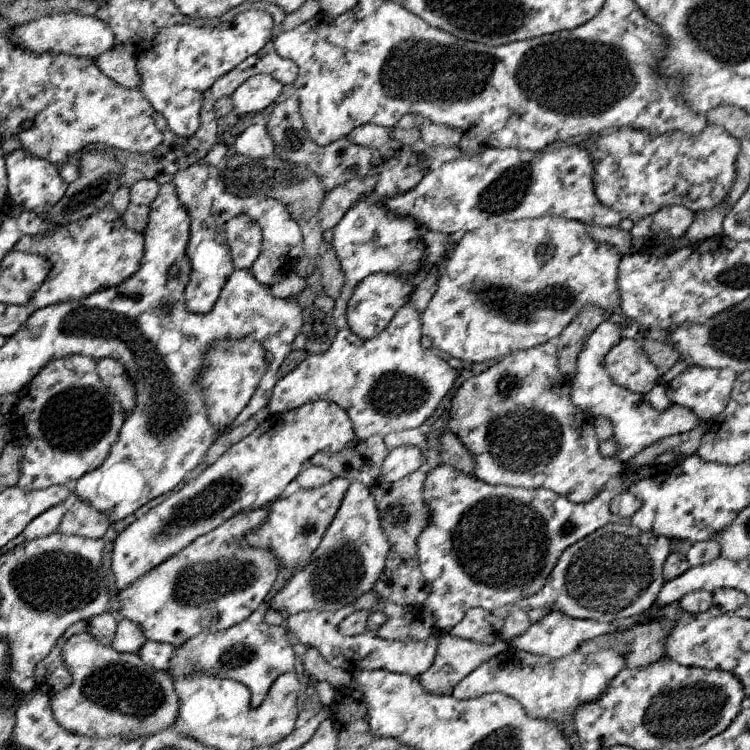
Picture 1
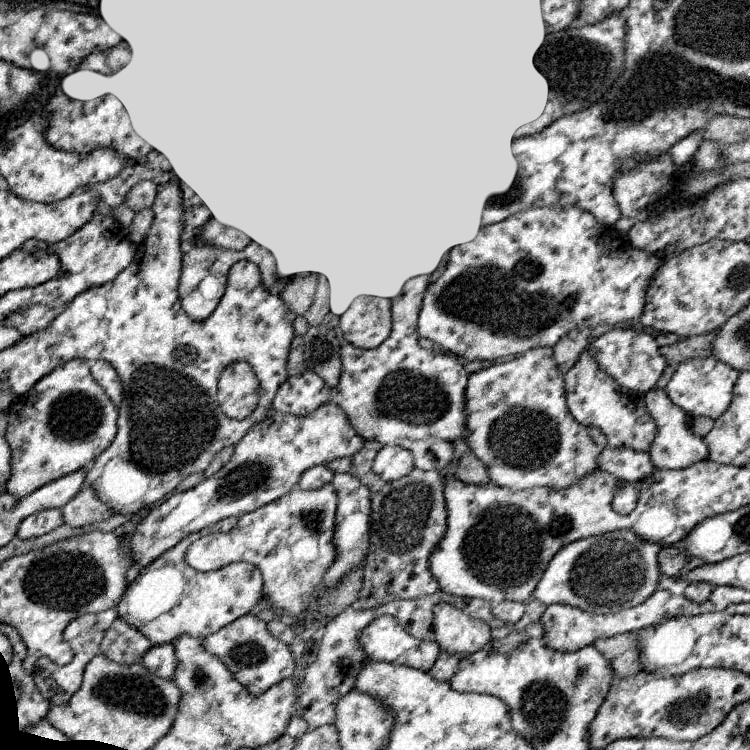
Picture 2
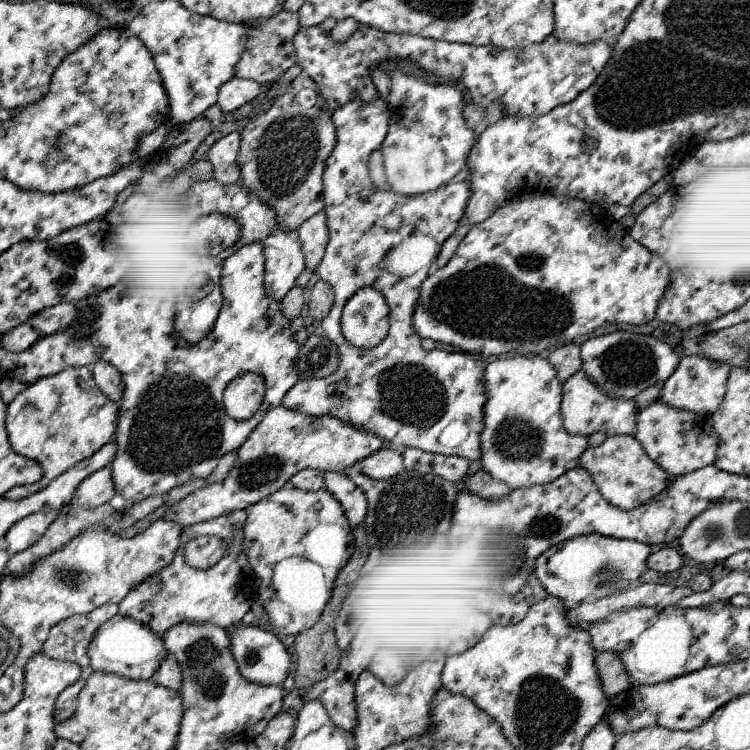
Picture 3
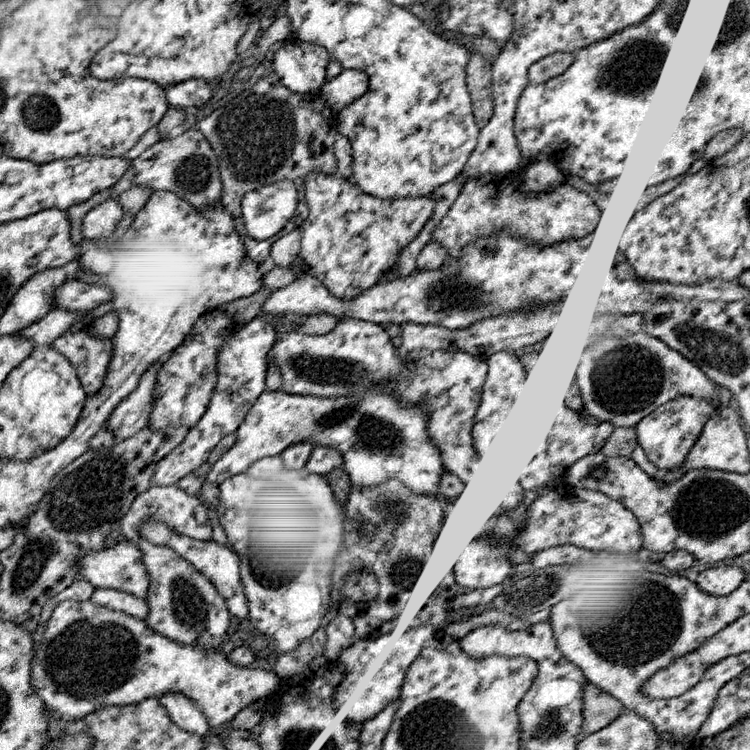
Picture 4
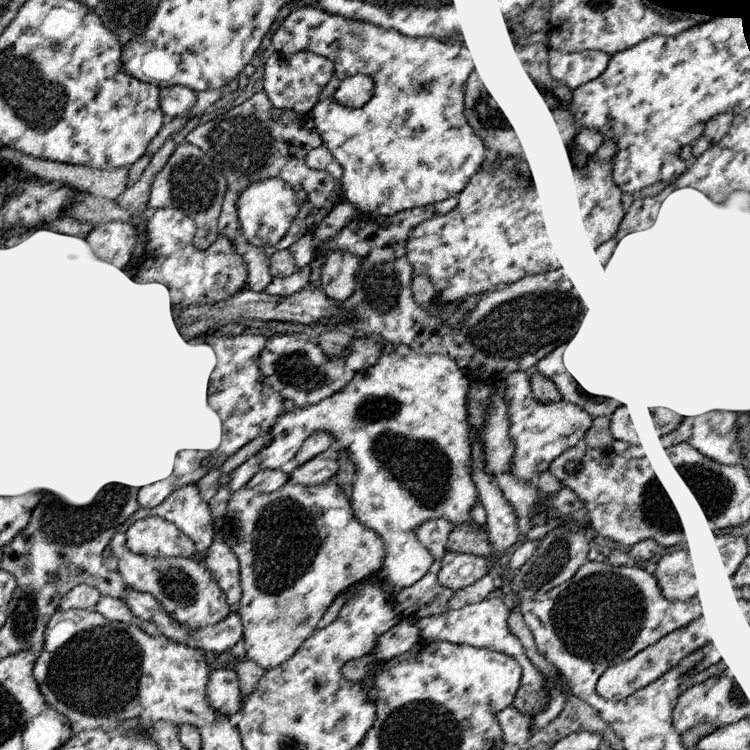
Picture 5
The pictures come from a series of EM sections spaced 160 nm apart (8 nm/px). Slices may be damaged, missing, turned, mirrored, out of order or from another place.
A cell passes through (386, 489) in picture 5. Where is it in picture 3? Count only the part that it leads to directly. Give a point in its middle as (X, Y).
(285, 442)

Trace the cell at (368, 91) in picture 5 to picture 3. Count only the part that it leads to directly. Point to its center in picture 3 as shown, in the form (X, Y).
(436, 400)

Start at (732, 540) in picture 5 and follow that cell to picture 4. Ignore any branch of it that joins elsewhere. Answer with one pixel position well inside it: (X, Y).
(720, 580)

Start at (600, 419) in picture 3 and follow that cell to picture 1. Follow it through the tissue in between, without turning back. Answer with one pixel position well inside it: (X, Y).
(635, 424)

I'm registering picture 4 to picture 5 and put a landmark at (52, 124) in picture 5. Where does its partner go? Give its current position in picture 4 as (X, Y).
(41, 116)

